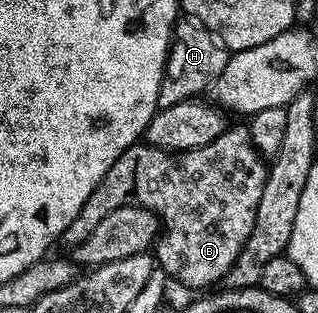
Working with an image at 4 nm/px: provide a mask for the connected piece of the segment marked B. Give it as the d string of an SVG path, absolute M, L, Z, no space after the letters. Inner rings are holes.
M231 125L220 136L216 136L212 144L198 150L171 152L145 144L132 145L114 161L112 168L108 168L104 180L96 184L92 196L84 200L84 208L80 208L76 220L72 220L68 228L64 228L61 245L64 244L67 248L79 246L81 242L88 240L92 228L96 228L96 224L100 224L100 220L104 220L108 212L116 212L116 208L125 206L139 206L151 210L164 227L164 233L156 243L156 262L161 273L167 279L174 281L175 278L180 285L187 286L190 290L198 290L194 292L205 291L210 288L205 286L210 286L213 282L221 283L232 268L236 256L240 256L254 227L267 169L267 163L254 147L253 138L245 125Z

